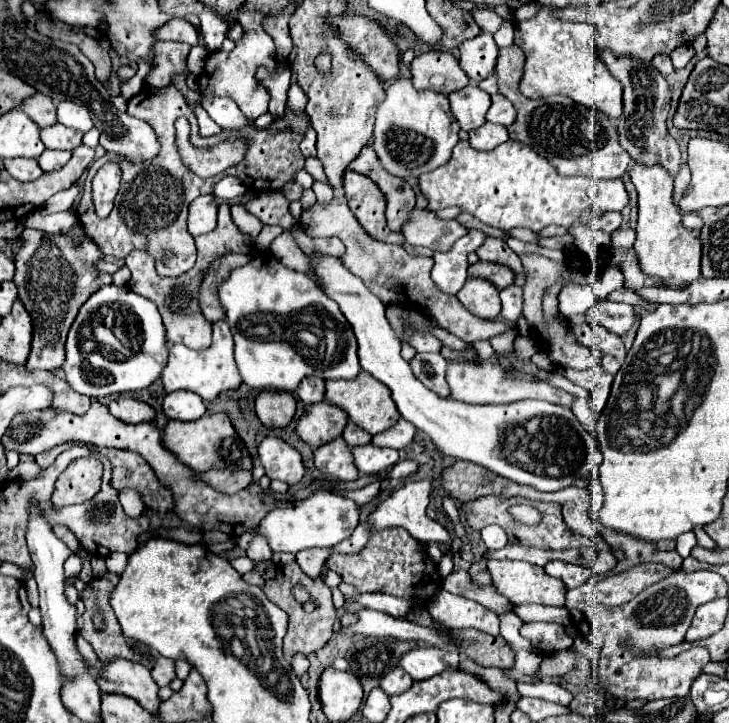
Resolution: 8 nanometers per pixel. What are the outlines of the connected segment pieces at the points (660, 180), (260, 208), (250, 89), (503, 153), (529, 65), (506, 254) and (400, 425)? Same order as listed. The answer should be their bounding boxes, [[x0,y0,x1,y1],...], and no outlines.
[[631,165,701,289],[245,191,295,229],[199,11,277,121],[419,139,587,233],[515,5,623,119],[477,237,523,273],[371,419,417,449]]

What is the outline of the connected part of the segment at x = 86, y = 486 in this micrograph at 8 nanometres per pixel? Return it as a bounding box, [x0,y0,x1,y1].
[53,457,103,507]

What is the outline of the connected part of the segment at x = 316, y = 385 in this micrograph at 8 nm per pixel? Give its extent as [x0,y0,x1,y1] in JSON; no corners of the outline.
[297,377,325,405]

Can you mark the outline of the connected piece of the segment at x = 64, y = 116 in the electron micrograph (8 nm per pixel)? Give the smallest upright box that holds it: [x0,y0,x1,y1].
[57,101,93,133]

